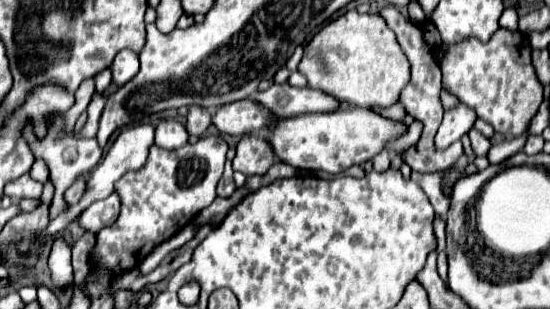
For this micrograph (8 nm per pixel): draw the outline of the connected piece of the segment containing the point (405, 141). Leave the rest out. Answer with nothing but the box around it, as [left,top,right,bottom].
[385,121,423,155]

